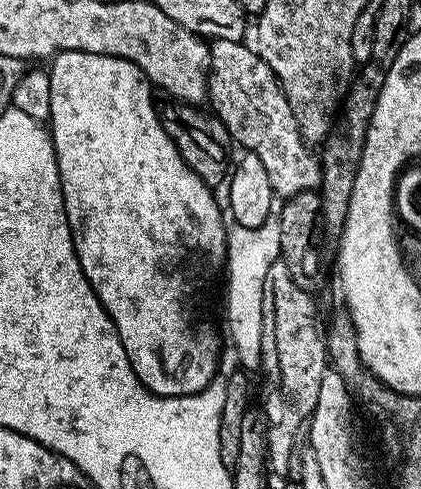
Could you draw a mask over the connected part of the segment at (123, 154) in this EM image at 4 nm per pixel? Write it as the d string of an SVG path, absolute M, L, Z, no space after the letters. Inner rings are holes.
M62 51L52 58L51 64L48 66L47 72L51 81L51 115L47 122L47 128L53 138L53 150L57 156L57 166L59 167L59 175L61 176L61 190L63 191L63 199L65 200L65 214L69 220L69 230L73 236L73 246L77 252L77 258L81 264L81 269L85 273L85 277L91 283L91 287L95 291L95 295L101 300L101 305L107 311L109 318L115 323L119 339L123 343L123 347L130 361L133 362L133 369L137 372L137 378L141 380L142 385L151 393L157 394L162 399L180 399L183 395L188 393L201 393L208 390L209 386L214 384L217 373L217 360L221 357L221 341L217 338L217 333L209 325L204 325L201 321L193 321L193 301L189 296L193 293L193 285L189 282L189 277L181 269L186 269L189 273L201 273L204 269L209 269L212 265L224 266L227 261L227 225L226 222L221 222L223 217L223 210L216 205L216 199L213 198L214 190L202 179L189 164L186 163L185 158L181 156L181 152L177 150L177 142L169 135L169 130L157 118L157 109L153 106L153 93L155 94L154 86L150 85L148 77L146 77L143 70L135 63L131 63L122 57L112 57L111 55L99 55L98 53L84 53L83 51Z

